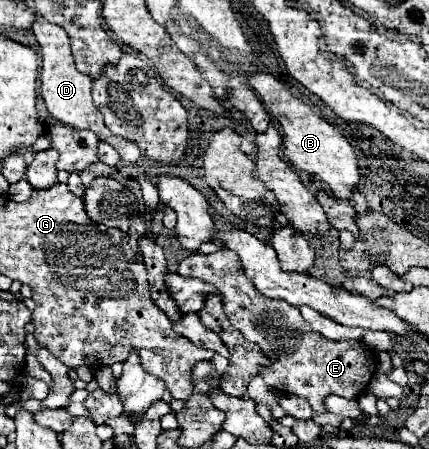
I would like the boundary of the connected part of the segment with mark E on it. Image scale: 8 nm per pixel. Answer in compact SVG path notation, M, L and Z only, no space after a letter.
M226 248L213 254L191 254L179 262L181 276L195 276L203 282L213 284L223 296L225 314L231 324L243 332L249 342L255 342L273 364L263 368L261 378L275 390L291 396L305 398L313 412L327 412L327 396L343 396L355 400L369 386L375 374L375 352L363 340L327 340L313 332L301 318L299 308L283 302L265 298L255 284L245 276L238 255Z

